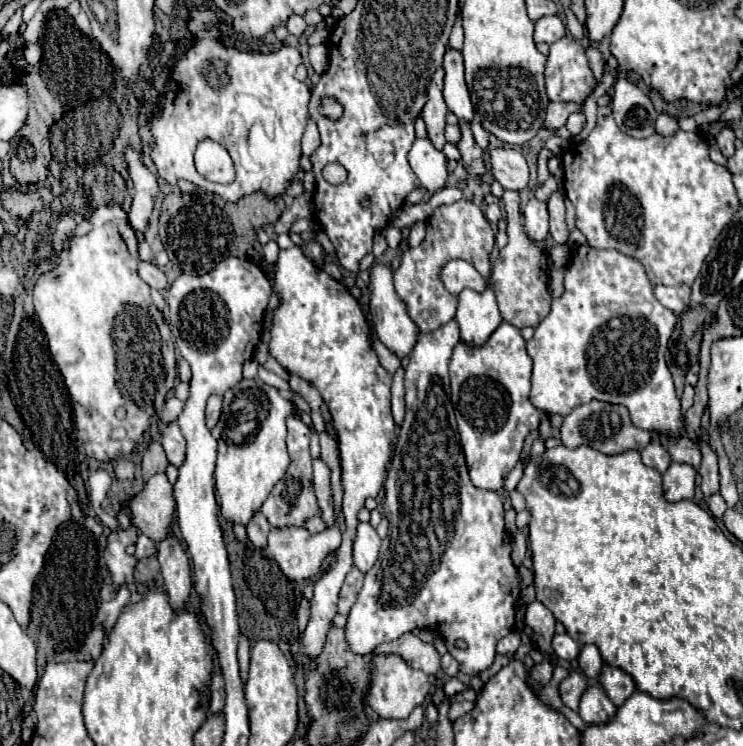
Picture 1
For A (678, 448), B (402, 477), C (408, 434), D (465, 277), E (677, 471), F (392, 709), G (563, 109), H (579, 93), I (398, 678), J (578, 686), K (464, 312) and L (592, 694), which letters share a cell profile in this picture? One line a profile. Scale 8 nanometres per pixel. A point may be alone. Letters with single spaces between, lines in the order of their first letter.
A
B C
D
E
F I
G
H
J
K
L

